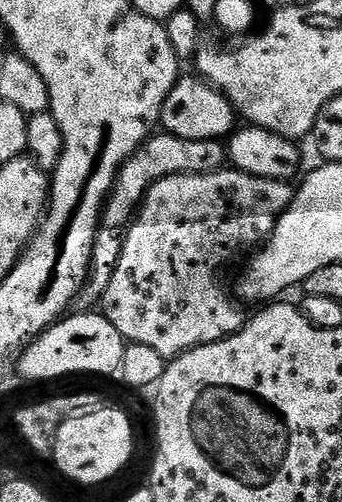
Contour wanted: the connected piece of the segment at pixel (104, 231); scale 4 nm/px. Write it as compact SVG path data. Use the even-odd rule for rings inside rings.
M153 134L137 151L119 167L119 176L111 187L111 194L103 206L103 215L99 218L99 229L91 255L91 275L79 293L78 303L84 309L91 310L102 301L105 290L115 273L117 262L121 258L123 238L139 211L147 192L161 178L170 176L192 176L218 172L228 163L227 144L223 140L194 140L177 138L166 134ZM224 163L224 164L223 164Z

